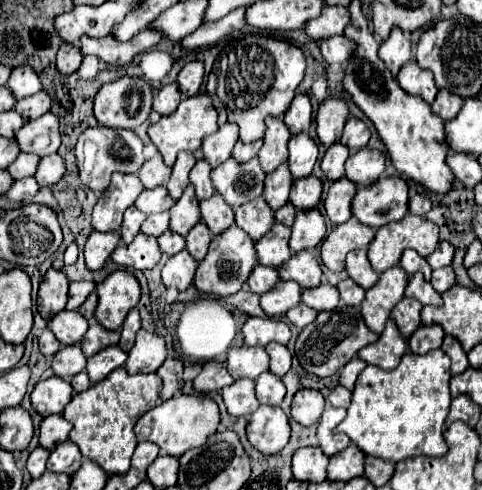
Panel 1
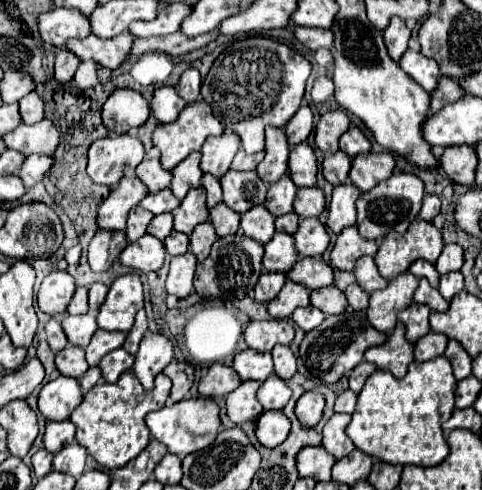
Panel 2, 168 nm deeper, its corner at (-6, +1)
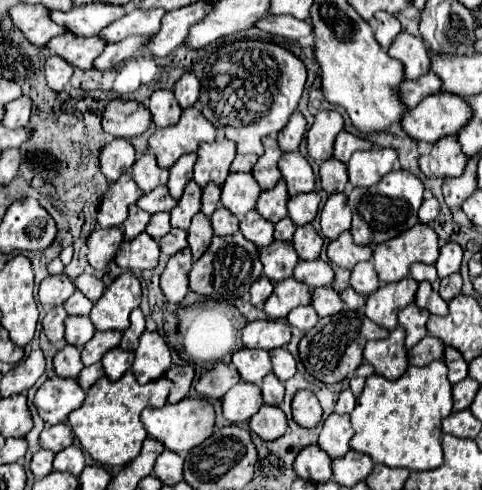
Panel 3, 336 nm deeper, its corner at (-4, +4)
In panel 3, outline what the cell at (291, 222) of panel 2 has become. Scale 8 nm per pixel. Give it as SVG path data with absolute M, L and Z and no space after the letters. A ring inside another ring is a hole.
M286 216L286 218L280 220L274 228L276 228L276 230L274 230L274 238L276 238L276 240L292 240L294 230L296 230L296 224Z

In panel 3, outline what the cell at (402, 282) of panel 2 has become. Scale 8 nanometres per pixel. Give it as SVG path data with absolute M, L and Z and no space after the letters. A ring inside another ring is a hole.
M412 276L392 284L382 284L376 292L366 296L366 316L386 330L396 328L398 312L414 302L416 290L418 282Z

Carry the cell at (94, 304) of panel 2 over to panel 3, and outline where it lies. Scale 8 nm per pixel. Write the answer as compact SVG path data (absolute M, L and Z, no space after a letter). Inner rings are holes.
M80 274L80 276L74 280L74 284L76 284L76 288L78 288L88 300L92 300L92 302L96 302L96 300L102 296L102 292L104 292L104 282L98 280L98 278L92 276L92 274Z

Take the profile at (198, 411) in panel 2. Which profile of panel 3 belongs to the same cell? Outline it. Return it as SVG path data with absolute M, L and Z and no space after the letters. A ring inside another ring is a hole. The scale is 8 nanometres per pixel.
M184 398L176 404L166 404L162 408L146 408L140 416L146 432L160 440L168 450L184 456L194 446L200 446L214 428L214 408L208 400L196 400L196 398Z

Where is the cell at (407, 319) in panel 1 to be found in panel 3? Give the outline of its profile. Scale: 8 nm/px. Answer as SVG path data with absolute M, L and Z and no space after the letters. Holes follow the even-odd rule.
M416 304L406 306L398 314L400 326L406 330L406 348L412 348L416 342L420 342L428 332L426 332L426 320L430 318L430 312L424 308L418 308Z

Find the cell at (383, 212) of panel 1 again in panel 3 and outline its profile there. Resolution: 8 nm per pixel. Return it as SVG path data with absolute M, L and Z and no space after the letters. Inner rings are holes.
M392 170L388 176L384 176L378 184L370 188L350 188L346 192L348 206L352 208L352 238L356 244L364 246L378 246L384 240L390 240L392 236L398 236L400 232L412 228L412 224L418 222L418 208L422 204L422 182L408 170Z

